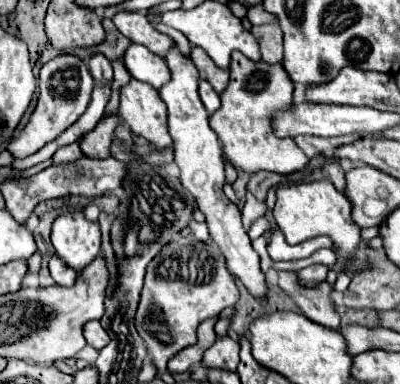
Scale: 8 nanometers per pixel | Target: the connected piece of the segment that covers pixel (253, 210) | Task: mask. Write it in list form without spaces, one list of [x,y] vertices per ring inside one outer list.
[[[247,191],[247,201],[245,201],[245,207],[243,207],[243,225],[245,225],[245,229],[249,229],[249,225],[257,217],[261,217],[263,213],[265,213],[265,207],[261,207],[261,203],[257,199],[253,199]]]

